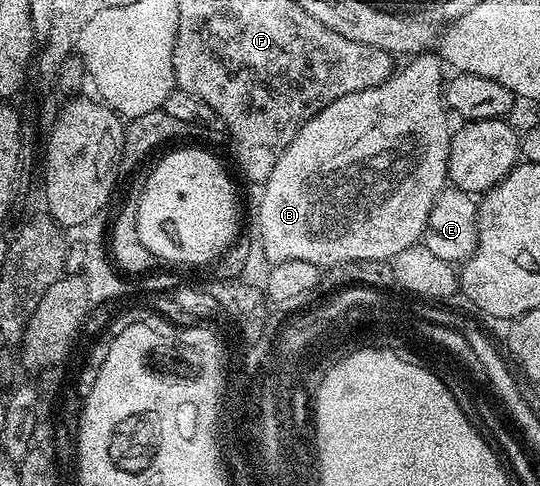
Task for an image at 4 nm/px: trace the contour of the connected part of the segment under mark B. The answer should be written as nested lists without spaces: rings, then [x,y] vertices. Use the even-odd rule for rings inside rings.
[[[421,51],[413,57],[402,70],[401,68],[383,81],[380,85],[360,92],[349,93],[340,100],[333,101],[325,106],[321,112],[310,121],[306,121],[292,144],[285,149],[276,160],[276,168],[272,168],[272,176],[261,187],[262,199],[258,202],[258,234],[266,253],[266,261],[270,264],[287,262],[288,260],[304,260],[308,264],[316,264],[320,268],[356,263],[360,261],[387,261],[393,260],[404,248],[415,245],[426,233],[426,221],[440,196],[440,192],[448,186],[448,156],[450,155],[450,140],[452,125],[448,122],[448,108],[445,101],[444,83],[446,80],[446,65],[441,55],[435,51]],[[330,166],[378,166],[378,178],[337,178]]]

